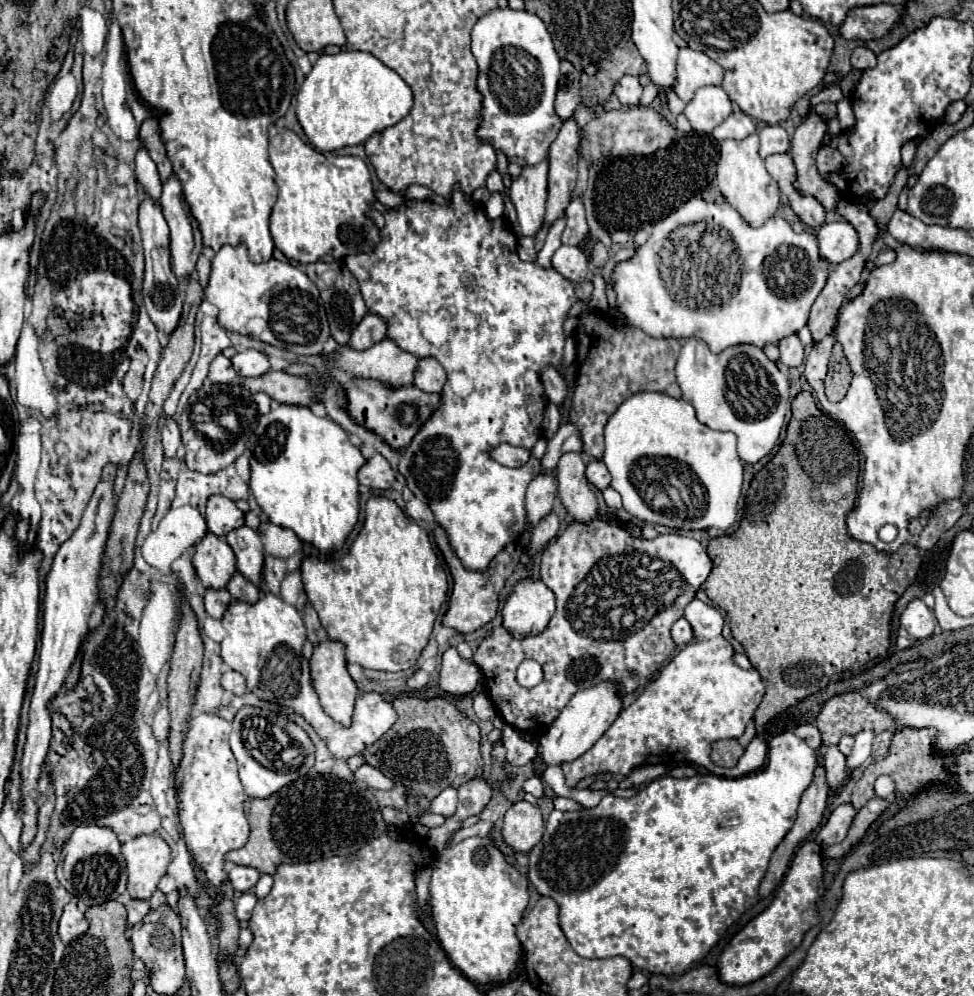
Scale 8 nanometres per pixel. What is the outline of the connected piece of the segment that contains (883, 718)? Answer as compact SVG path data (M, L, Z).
M863 692L833 696L817 716L817 728L825 746L829 746L831 740L841 738L843 734L854 736L863 730L873 730L879 734L891 726L891 716L885 712L877 712L865 700Z

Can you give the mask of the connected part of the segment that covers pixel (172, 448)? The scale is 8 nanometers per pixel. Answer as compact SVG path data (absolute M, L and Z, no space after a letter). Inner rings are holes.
M171 416L165 418L165 424L161 428L161 436L163 436L165 456L175 456L175 452L181 444L181 432L179 432L179 426L177 426L175 418L171 418Z

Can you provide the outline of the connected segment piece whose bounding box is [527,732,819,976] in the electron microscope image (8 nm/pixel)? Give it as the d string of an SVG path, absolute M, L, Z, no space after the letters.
M793 732L777 734L769 742L769 760L767 766L755 774L747 774L741 778L721 778L715 774L697 774L693 778L671 778L661 776L653 780L649 786L645 786L637 796L633 798L619 798L613 794L605 794L599 806L591 810L577 810L577 812L559 812L553 810L545 824L545 834L541 842L531 850L529 854L529 882L537 888L541 896L551 896L559 904L559 920L561 928L573 946L573 950L583 958L611 958L611 956L625 956L631 960L633 966L643 968L647 972L657 974L683 974L689 970L695 962L703 960L715 944L723 938L727 928L741 918L745 910L749 910L757 900L757 888L761 878L767 872L769 858L783 840L783 836L791 830L795 818L797 818L797 806L803 796L803 792L813 782L813 774L819 766L817 752L807 746L805 740L795 736Z

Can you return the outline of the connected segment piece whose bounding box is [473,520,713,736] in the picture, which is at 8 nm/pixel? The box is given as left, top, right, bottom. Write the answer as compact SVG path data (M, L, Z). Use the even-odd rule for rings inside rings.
M603 520L589 524L573 522L561 536L549 542L541 554L541 580L555 592L557 612L541 634L515 638L503 624L479 644L475 664L481 668L485 688L501 718L535 736L541 736L547 726L559 716L577 690L593 686L601 680L617 680L621 692L629 694L657 672L657 668L671 658L675 642L671 638L671 624L683 616L685 606L695 598L701 584L713 570L713 562L699 540L681 534L661 534L653 540L635 538L619 526ZM523 660L535 660L543 666L545 680L537 688L523 688L515 680L515 670Z

